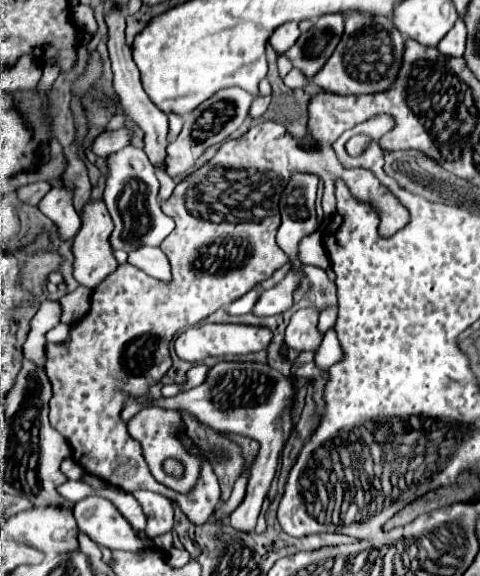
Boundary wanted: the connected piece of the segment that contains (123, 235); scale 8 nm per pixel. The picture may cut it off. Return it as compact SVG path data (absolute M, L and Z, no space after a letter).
M127 146L123 148L123 152L111 154L107 162L109 162L109 178L103 200L113 220L113 232L109 234L111 248L131 252L143 244L159 246L165 240L165 236L171 234L175 222L169 216L165 216L159 208L157 198L159 180L155 178L155 168L149 162L147 154L135 146Z

